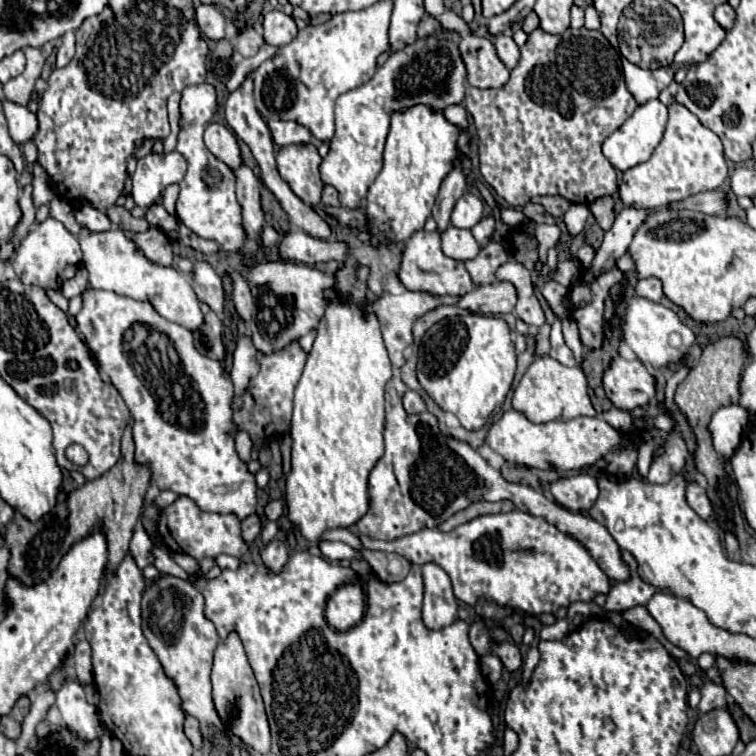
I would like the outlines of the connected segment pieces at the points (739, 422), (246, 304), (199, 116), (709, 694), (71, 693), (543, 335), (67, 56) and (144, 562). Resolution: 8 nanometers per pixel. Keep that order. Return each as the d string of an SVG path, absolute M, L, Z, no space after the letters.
M739 404L725 406L713 414L709 430L713 434L713 446L723 458L731 458L737 450L743 428L747 426L747 416L749 412Z
M239 276L235 280L235 284L233 284L233 304L235 304L235 310L237 310L241 320L249 320L251 318L253 298L249 294L249 284L245 282L243 276Z
M211 84L189 86L183 90L181 98L181 132L177 140L177 152L181 152L189 164L185 178L179 182L181 192L177 198L177 216L179 220L201 238L211 238L221 244L223 250L235 252L245 244L245 228L241 206L235 196L235 174L233 170L217 160L203 144L205 126L211 122L217 110L215 88Z
M705 682L699 692L701 692L701 702L699 702L697 710L701 714L711 712L715 708L725 708L727 706L727 698L725 698L727 694L725 694L725 688L723 686L713 684L713 682Z
M67 682L57 692L57 708L69 730L81 738L101 738L103 730L99 724L99 712L85 700L85 690L79 682Z
M545 323L539 328L539 332L535 334L535 356L539 356L539 354L549 354L551 348L549 340L550 331L551 325Z
M67 32L67 34L63 34L63 42L57 50L57 68L67 66L71 62L73 54L75 54L75 34Z
M139 526L135 532L133 532L133 538L131 538L131 544L129 544L129 552L135 556L137 560L137 566L143 570L145 566L153 564L153 556L151 556L151 538L149 534Z

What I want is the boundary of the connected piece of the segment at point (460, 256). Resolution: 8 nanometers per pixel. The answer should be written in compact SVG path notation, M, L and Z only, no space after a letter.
M447 226L441 232L441 248L443 254L455 260L471 260L479 254L479 244L473 238L471 230L463 230L463 228L455 228L455 226Z

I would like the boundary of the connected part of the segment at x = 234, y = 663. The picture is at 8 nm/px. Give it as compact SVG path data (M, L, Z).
M229 634L215 650L213 670L211 670L211 684L213 684L213 702L215 708L225 722L225 726L237 734L245 744L255 748L261 754L267 754L271 748L271 734L269 724L265 718L265 708L261 702L257 680L253 678L253 670L245 658L245 650L237 634Z

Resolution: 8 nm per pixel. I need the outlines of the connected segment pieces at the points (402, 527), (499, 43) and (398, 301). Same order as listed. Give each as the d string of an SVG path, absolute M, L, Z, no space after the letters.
M399 376L391 378L385 388L385 412L387 412L385 418L387 422L383 432L385 456L381 456L379 462L369 472L369 484L367 484L369 510L355 524L361 534L379 540L395 540L399 536L413 534L425 528L429 522L431 528L437 528L449 516L453 516L455 512L467 508L477 500L489 500L489 502L511 500L515 508L529 512L533 516L541 516L549 524L557 526L561 532L579 540L609 578L617 582L629 578L629 570L621 560L619 546L603 524L599 524L587 514L565 510L557 502L547 500L543 494L535 492L525 484L505 482L505 478L501 478L501 472L491 468L489 462L479 452L475 452L469 444L443 436L439 432L437 418L433 418L433 414L429 412L407 414L401 404L405 390L407 388Z
M499 34L495 38L495 50L497 50L497 56L501 58L501 62L513 70L513 66L517 66L519 62L519 48L517 44L513 42L511 36L505 36L505 34Z
M403 292L399 296L393 296L393 294L385 294L377 300L369 298L369 306L365 306L367 310L373 310L377 316L379 316L379 322L381 322L381 332L383 332L383 340L385 340L385 346L389 350L389 358L393 362L393 368L401 368L405 358L403 358L403 350L407 346L411 346L413 338L411 338L411 328L413 328L413 318L419 318L421 314L425 314L425 310L433 310L441 304L455 304L457 298L433 298L431 294L413 294L413 292Z

